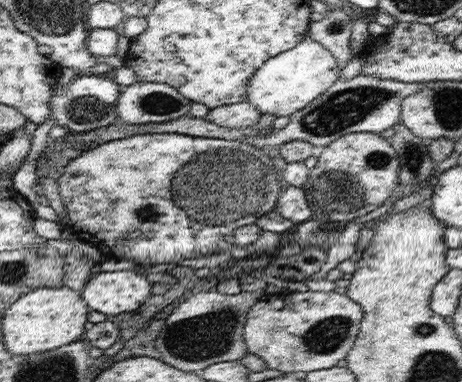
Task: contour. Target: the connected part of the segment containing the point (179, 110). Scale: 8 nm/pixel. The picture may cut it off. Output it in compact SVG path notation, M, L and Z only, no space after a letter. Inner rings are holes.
M137 80L129 86L121 86L120 92L121 95L116 103L116 112L120 123L135 125L138 123L163 123L190 112L190 103L192 101L166 83Z

